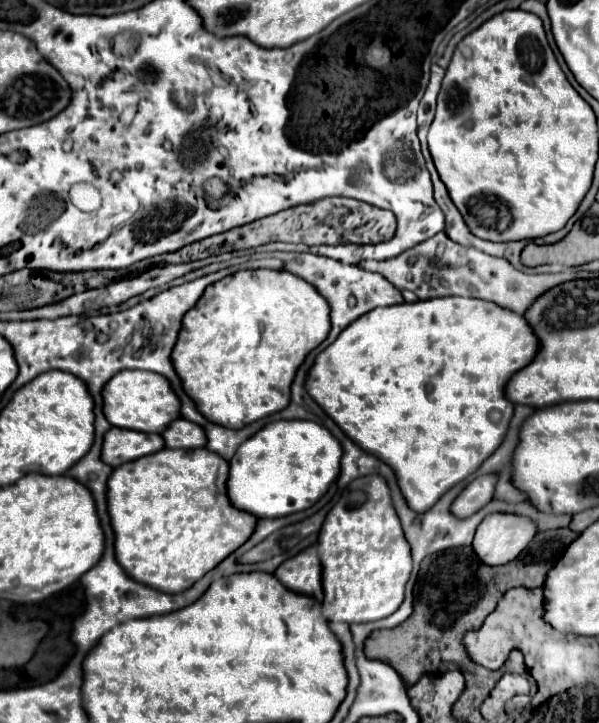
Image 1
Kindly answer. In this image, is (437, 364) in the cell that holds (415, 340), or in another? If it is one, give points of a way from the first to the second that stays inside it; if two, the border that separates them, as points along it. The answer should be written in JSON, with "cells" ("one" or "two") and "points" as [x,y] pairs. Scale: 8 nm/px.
{"cells":"one","points":[[431,354]]}

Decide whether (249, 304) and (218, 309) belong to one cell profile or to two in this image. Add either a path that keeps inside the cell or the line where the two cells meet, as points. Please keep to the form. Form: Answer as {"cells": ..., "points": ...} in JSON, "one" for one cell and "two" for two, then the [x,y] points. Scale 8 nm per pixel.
{"cells":"one","points":[[234,317]]}

